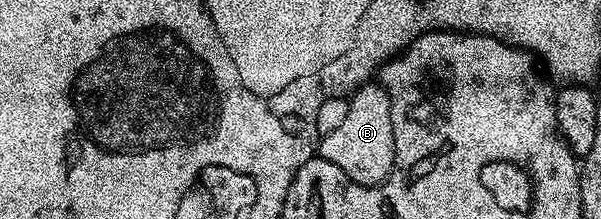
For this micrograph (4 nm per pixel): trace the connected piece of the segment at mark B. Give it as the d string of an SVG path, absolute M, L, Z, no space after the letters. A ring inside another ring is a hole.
M370 80L350 95L351 100L341 122L320 139L317 152L320 159L333 162L342 173L358 185L375 187L386 181L395 165L392 108L383 85Z

